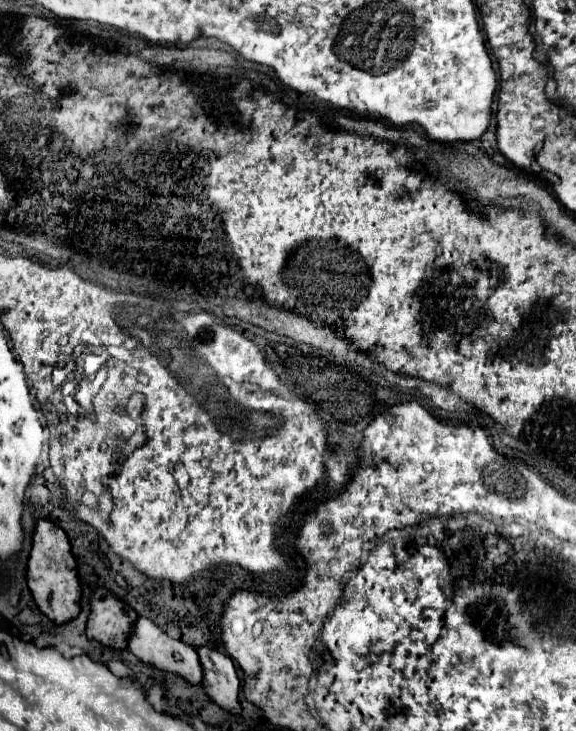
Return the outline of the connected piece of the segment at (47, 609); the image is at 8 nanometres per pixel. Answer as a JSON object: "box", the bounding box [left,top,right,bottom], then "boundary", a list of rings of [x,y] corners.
{"box":[28,519,82,625],"boundary":[[[42,519],[38,521],[34,543],[28,561],[28,587],[34,595],[34,601],[42,613],[46,613],[56,625],[72,621],[80,613],[80,597],[82,583],[78,577],[78,565],[70,551],[70,543],[66,533],[54,523]]]}

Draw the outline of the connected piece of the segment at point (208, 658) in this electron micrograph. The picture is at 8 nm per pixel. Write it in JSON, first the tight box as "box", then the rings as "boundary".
{"box":[198,647,240,715],"boundary":[[[208,647],[198,649],[202,667],[204,667],[204,691],[206,695],[222,709],[228,713],[238,715],[240,713],[240,703],[238,703],[238,689],[240,681],[236,675],[236,667],[230,657],[224,653],[216,653]]]}

